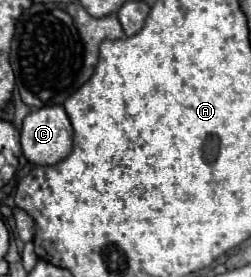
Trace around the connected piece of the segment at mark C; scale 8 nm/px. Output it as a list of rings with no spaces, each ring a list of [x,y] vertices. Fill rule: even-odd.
[[[43,106],[29,112],[21,128],[21,148],[29,162],[49,166],[69,156],[73,128],[63,106]]]

